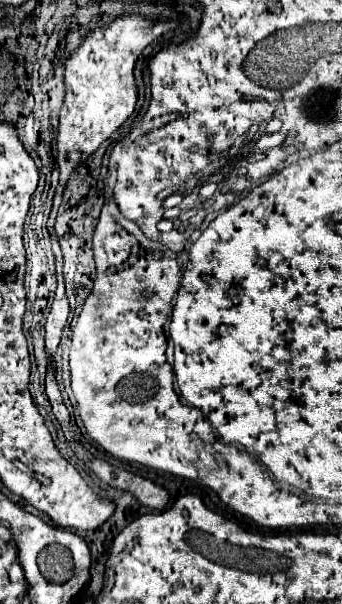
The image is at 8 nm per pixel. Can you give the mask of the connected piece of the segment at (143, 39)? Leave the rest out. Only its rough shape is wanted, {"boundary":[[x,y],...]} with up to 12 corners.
{"boundary":[[117,18],[65,62],[57,148],[91,156],[135,110],[133,66],[177,22]]}

